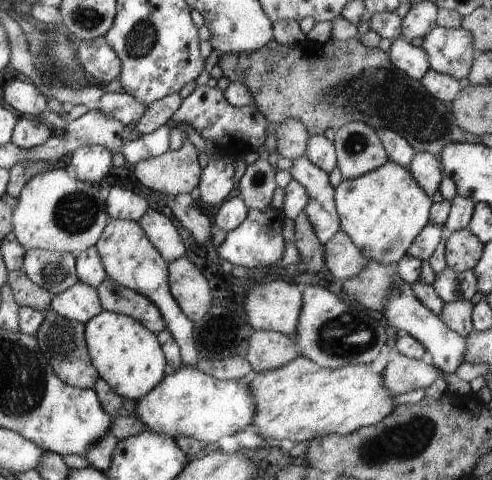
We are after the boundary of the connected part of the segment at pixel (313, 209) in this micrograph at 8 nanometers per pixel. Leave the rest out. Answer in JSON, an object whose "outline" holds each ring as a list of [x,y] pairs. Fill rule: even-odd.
{"outline":[[[305,156],[293,160],[291,175],[306,189],[309,201],[303,213],[310,221],[318,240],[324,244],[341,230],[335,207],[335,188],[328,181],[329,173],[312,164]]]}

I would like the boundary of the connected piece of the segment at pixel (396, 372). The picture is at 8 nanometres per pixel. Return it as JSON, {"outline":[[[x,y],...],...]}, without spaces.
{"outline":[[[398,355],[384,369],[383,382],[393,395],[398,396],[416,388],[426,388],[442,374],[433,364]]]}

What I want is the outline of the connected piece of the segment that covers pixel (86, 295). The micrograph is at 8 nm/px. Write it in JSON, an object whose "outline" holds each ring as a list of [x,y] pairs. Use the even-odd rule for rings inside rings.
{"outline":[[[80,281],[56,295],[50,309],[64,318],[85,324],[104,311],[102,300],[95,287]]]}

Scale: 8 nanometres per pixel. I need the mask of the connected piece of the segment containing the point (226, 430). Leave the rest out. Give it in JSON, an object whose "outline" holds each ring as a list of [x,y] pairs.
{"outline":[[[183,366],[174,374],[165,376],[146,397],[139,398],[136,402],[133,416],[146,424],[150,432],[170,436],[174,440],[180,437],[190,437],[204,446],[220,440],[222,436],[235,435],[248,424],[250,425],[258,414],[254,392],[250,390],[250,386],[240,381],[215,379],[204,374],[204,371],[198,370],[196,366]]]}

